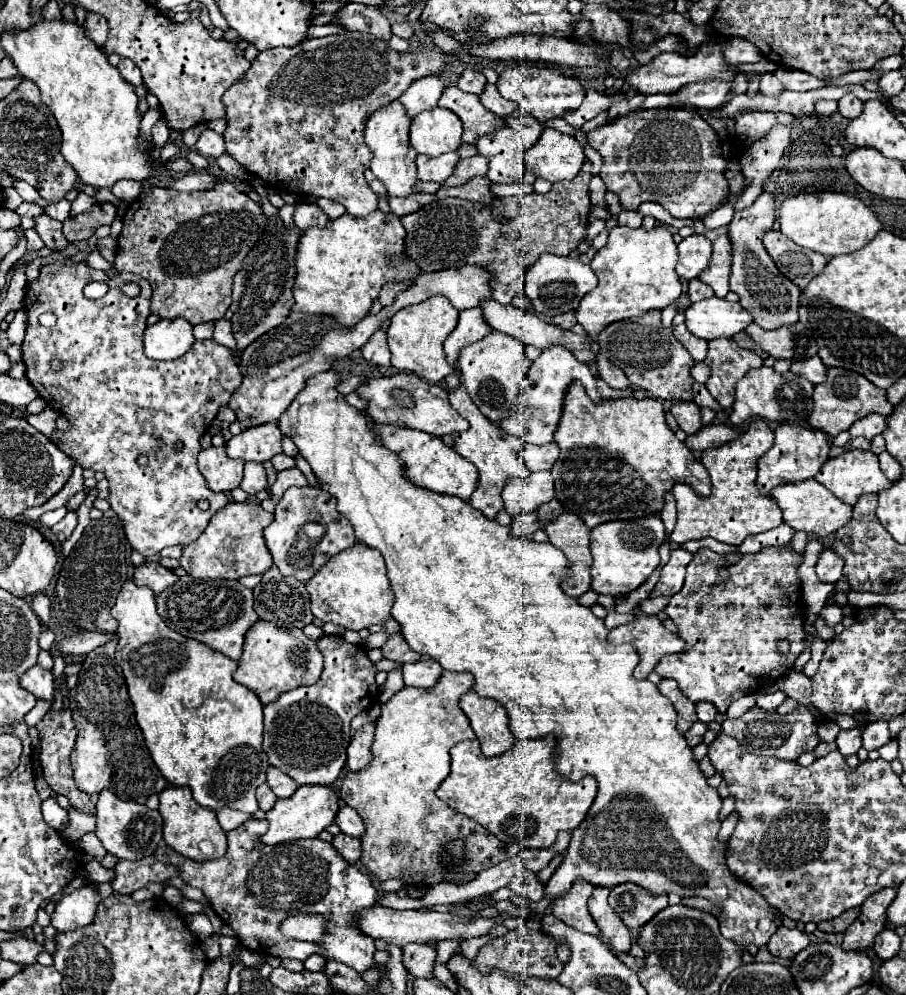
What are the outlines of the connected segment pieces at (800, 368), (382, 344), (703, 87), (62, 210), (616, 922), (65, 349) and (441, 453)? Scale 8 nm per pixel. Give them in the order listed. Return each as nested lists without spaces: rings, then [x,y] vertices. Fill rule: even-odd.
[[[813,356],[813,358],[807,358],[807,360],[799,360],[799,362],[793,362],[791,364],[791,372],[797,374],[797,376],[803,376],[807,378],[809,382],[813,384],[821,384],[825,380],[825,364],[819,360],[819,356]]]
[[[377,330],[371,340],[361,348],[363,358],[369,360],[371,364],[379,364],[379,366],[389,366],[389,346],[387,346],[387,334],[383,330]]]
[[[707,80],[707,82],[695,82],[687,84],[683,90],[677,92],[677,100],[673,100],[671,106],[691,104],[697,108],[719,108],[725,104],[727,98],[733,96],[733,80]]]
[[[41,200],[41,208],[43,208],[43,212],[47,214],[47,216],[51,216],[51,218],[55,218],[55,220],[59,220],[59,222],[63,222],[63,220],[67,220],[69,218],[69,210],[71,210],[71,202],[69,200],[59,200],[59,202],[47,202],[47,200]]]
[[[595,888],[589,900],[589,912],[595,924],[599,926],[599,938],[615,952],[629,952],[631,932],[611,910],[611,906],[607,904],[607,896],[609,896],[609,888]]]
[[[69,258],[63,262],[47,264],[41,268],[39,278],[27,282],[25,288],[23,310],[27,314],[27,332],[21,344],[23,362],[27,366],[27,380],[51,408],[55,408],[73,424],[69,432],[55,430],[51,442],[55,442],[83,468],[105,474],[111,484],[109,504],[117,516],[125,520],[125,534],[129,544],[145,558],[157,556],[165,546],[191,544],[205,530],[215,512],[229,502],[225,494],[215,494],[209,490],[203,474],[197,468],[197,454],[201,450],[199,438],[215,420],[221,404],[229,402],[231,394],[243,380],[233,352],[215,340],[197,340],[179,360],[147,360],[147,356],[143,356],[143,330],[147,328],[147,316],[151,314],[149,298],[151,290],[139,276],[133,280],[133,276],[127,274],[127,280],[109,280],[107,272],[95,270],[85,262],[71,262]],[[93,280],[105,282],[109,286],[109,292],[99,300],[89,300],[83,296],[85,284]],[[127,282],[135,282],[141,288],[141,294],[135,298],[125,296],[121,286]],[[45,312],[57,316],[55,326],[45,328],[39,324],[39,316]],[[55,358],[61,360],[61,370],[51,368],[51,360]],[[157,438],[163,440],[163,446],[157,446]],[[177,440],[183,442],[181,450],[175,448]],[[139,454],[149,456],[147,466],[137,464]],[[201,498],[211,502],[211,508],[205,512],[197,506]]]
[[[365,414],[365,418],[375,426],[375,436],[379,436],[377,440],[381,440],[381,444],[385,448],[395,452],[403,460],[403,476],[405,476],[405,480],[409,480],[411,484],[415,484],[419,488],[437,492],[437,494],[451,494],[451,496],[457,496],[457,498],[461,498],[465,502],[469,500],[471,492],[477,486],[477,468],[469,460],[465,460],[453,448],[445,446],[441,442],[441,438],[437,438],[437,436],[431,436],[427,432],[421,432],[421,430],[403,428],[403,426],[379,424],[367,414]]]

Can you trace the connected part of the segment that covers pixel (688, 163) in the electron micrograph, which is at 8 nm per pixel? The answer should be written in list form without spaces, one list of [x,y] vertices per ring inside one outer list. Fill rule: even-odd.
[[[653,108],[639,110],[627,116],[621,116],[609,124],[603,124],[587,132],[589,146],[603,156],[601,178],[607,190],[619,196],[619,202],[625,210],[635,210],[641,202],[651,200],[661,204],[673,218],[695,218],[705,216],[711,210],[719,208],[729,196],[729,184],[725,180],[727,158],[735,156],[735,144],[723,144],[715,130],[697,114],[679,108]]]

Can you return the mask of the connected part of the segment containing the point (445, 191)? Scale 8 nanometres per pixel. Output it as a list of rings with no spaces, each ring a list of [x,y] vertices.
[[[475,176],[473,180],[461,184],[461,186],[441,186],[437,190],[437,198],[445,198],[445,196],[457,196],[457,198],[465,198],[465,200],[473,200],[473,202],[481,202],[481,204],[491,204],[493,202],[493,194],[489,192],[491,180],[485,176]]]

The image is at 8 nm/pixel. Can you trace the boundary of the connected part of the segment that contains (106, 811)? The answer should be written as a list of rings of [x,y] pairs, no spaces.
[[[103,790],[99,794],[95,808],[97,808],[95,834],[109,854],[123,858],[123,860],[141,860],[141,856],[149,856],[155,852],[157,844],[163,838],[161,836],[163,820],[161,820],[161,814],[157,810],[151,810],[145,804],[119,800],[111,790]]]

